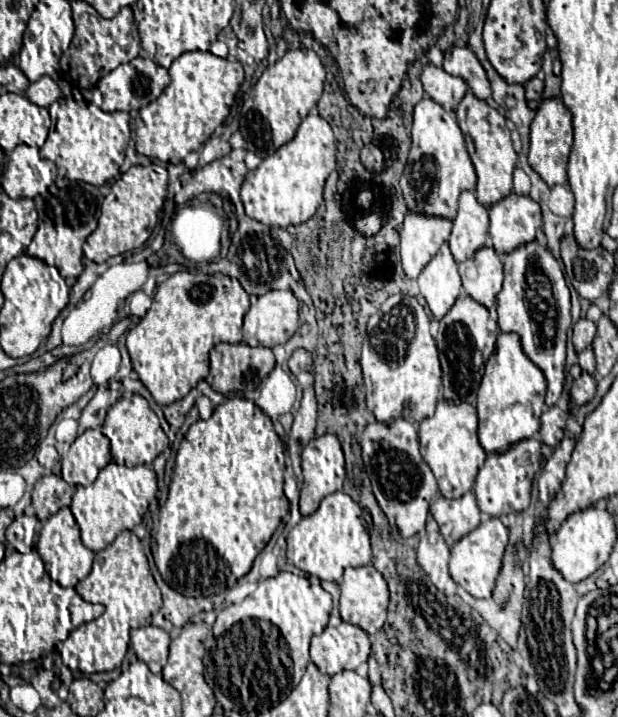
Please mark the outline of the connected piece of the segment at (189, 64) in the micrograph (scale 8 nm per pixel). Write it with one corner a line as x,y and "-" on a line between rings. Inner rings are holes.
190,51
182,53
168,71
170,85
154,103
140,109
144,127
135,129
134,141
138,153
176,165
190,151
198,151
214,129
224,123
240,83
244,81
244,69
236,59
222,59
204,51

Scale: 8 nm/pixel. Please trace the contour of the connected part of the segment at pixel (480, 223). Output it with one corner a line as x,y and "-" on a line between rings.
464,191
458,199
458,213
450,233
450,251
456,261
472,257
488,243
488,209
478,203
474,191

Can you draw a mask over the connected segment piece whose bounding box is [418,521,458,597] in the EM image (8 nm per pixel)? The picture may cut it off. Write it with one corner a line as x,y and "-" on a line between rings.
428,521
418,545
418,563
428,573
436,589
450,597
456,595
458,585
452,581
448,573
448,559
450,559
450,547
446,545
436,521

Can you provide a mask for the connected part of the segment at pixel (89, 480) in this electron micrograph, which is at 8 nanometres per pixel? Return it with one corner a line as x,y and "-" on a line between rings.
86,429
61,460
61,477
69,485
92,485
110,459
108,437
98,429

